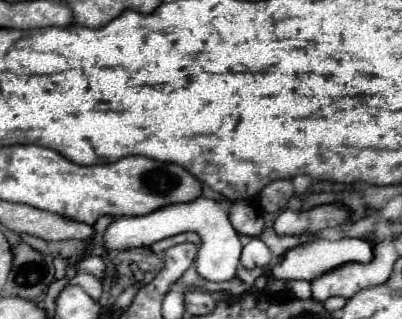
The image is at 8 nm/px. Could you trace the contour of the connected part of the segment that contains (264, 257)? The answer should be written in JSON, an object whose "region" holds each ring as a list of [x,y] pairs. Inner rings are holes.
{"region":[[[252,238],[244,248],[242,248],[242,256],[240,256],[240,264],[244,268],[264,268],[272,262],[272,252],[270,248],[260,240],[260,238]]]}

